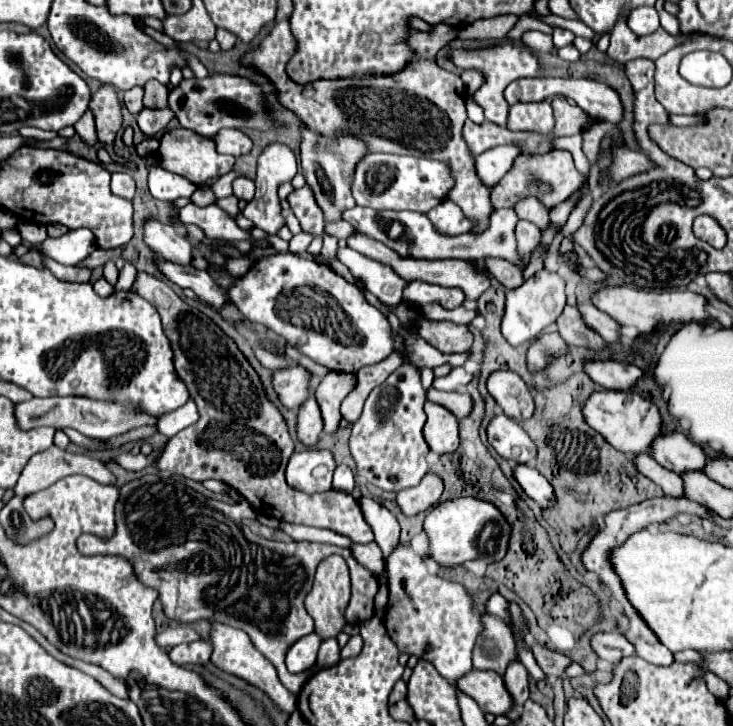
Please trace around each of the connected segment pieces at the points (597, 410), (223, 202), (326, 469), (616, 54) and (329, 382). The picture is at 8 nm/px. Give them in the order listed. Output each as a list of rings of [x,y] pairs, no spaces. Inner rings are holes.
[[[595,390],[587,398],[583,406],[585,422],[599,432],[613,448],[625,452],[625,454],[641,454],[649,452],[649,444],[659,436],[661,432],[661,416],[653,402],[643,398],[641,394],[633,390],[617,392],[617,390]]]
[[[227,196],[227,198],[221,198],[221,200],[217,200],[217,204],[227,212],[227,214],[231,214],[233,218],[239,214],[239,208],[237,208],[237,198],[235,196]]]
[[[329,450],[293,452],[287,464],[287,484],[305,494],[331,490],[335,460]]]
[[[623,20],[617,22],[617,28],[611,32],[611,46],[607,50],[609,58],[615,62],[629,62],[637,58],[647,58],[647,60],[657,60],[665,52],[669,52],[673,46],[685,42],[691,36],[671,36],[663,28],[649,36],[637,36],[633,34]]]
[[[329,372],[315,396],[317,396],[317,402],[319,402],[319,408],[321,408],[321,414],[323,414],[323,422],[325,422],[325,430],[327,434],[335,432],[339,428],[339,420],[341,420],[341,414],[339,414],[339,406],[343,402],[343,398],[355,388],[355,376],[353,374],[343,374],[343,372]]]

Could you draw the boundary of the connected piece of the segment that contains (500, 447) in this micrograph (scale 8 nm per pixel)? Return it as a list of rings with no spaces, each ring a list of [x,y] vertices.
[[[497,412],[487,426],[489,444],[499,456],[517,464],[529,464],[535,458],[535,444],[519,422],[513,422],[503,412]]]

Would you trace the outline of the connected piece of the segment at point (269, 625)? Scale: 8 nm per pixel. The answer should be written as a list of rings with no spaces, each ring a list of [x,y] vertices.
[[[149,474],[139,480],[127,482],[119,488],[119,500],[115,508],[115,534],[109,540],[101,540],[99,536],[85,534],[85,548],[95,548],[97,554],[115,554],[125,556],[137,572],[137,578],[159,590],[159,598],[163,602],[163,610],[169,618],[175,618],[183,624],[195,620],[219,620],[233,628],[239,628],[249,634],[253,646],[273,662],[279,672],[281,684],[299,694],[303,684],[309,680],[311,672],[291,674],[285,668],[285,654],[291,644],[299,638],[313,632],[313,618],[307,614],[303,600],[313,584],[313,574],[319,560],[341,554],[351,572],[351,600],[349,612],[345,612],[345,620],[349,624],[359,624],[374,615],[374,598],[377,594],[377,578],[365,570],[359,562],[353,560],[347,548],[317,544],[317,542],[273,542],[261,536],[255,536],[247,526],[243,526],[243,506],[241,504],[225,504],[219,500],[209,500],[199,492],[191,490],[187,484],[175,480],[171,474]]]

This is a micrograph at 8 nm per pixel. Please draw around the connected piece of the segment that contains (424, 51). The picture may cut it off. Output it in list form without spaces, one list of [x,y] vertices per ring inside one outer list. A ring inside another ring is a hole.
[[[283,20],[283,22],[275,22],[273,30],[261,40],[261,44],[255,50],[249,50],[241,58],[241,64],[255,68],[269,82],[273,82],[275,92],[279,96],[279,102],[285,108],[293,110],[301,118],[301,122],[305,122],[311,130],[319,132],[321,136],[333,138],[337,132],[345,130],[345,132],[351,132],[351,134],[357,134],[359,138],[363,138],[371,152],[413,154],[413,156],[435,158],[435,160],[447,162],[451,166],[451,170],[453,170],[453,176],[455,176],[455,188],[449,192],[449,200],[459,204],[463,214],[475,222],[473,230],[481,230],[481,228],[489,226],[491,200],[489,200],[489,186],[485,186],[481,182],[481,178],[477,176],[475,158],[469,152],[469,146],[465,146],[465,140],[463,140],[463,134],[461,134],[463,124],[467,120],[467,110],[465,110],[467,92],[465,92],[465,84],[463,84],[463,80],[457,74],[451,74],[451,72],[439,68],[436,62],[438,51],[447,46],[455,38],[455,34],[457,34],[457,30],[449,28],[445,24],[433,26],[433,32],[429,32],[429,34],[413,30],[409,44],[413,46],[417,56],[415,56],[415,60],[405,70],[401,70],[401,72],[397,72],[393,76],[379,76],[379,78],[365,78],[365,80],[317,80],[317,82],[307,84],[307,86],[301,88],[301,84],[295,84],[285,74],[285,62],[289,62],[289,58],[295,54],[297,42],[291,36],[289,22]]]

